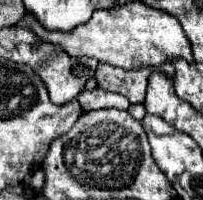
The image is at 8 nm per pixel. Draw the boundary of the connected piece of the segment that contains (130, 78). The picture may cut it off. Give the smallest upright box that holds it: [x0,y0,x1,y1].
[95,61,175,103]

